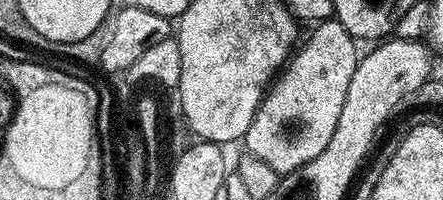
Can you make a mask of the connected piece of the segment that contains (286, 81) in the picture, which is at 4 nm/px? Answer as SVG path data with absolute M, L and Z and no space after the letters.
M337 19L319 21L311 29L314 30L303 43L302 50L300 45L266 90L244 138L245 152L256 159L264 159L264 163L268 163L268 167L272 167L272 171L280 175L304 167L304 163L316 159L316 155L320 155L320 151L328 147L328 139L332 139L332 131L336 131L340 123L340 111L344 107L344 95L348 95L352 71L356 71L358 66L360 49L357 49L359 46L356 39Z

